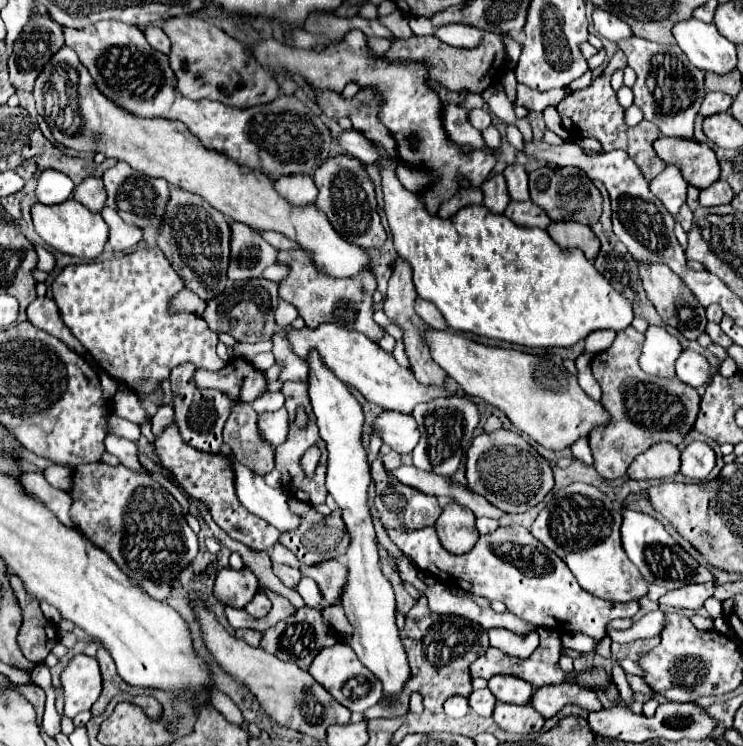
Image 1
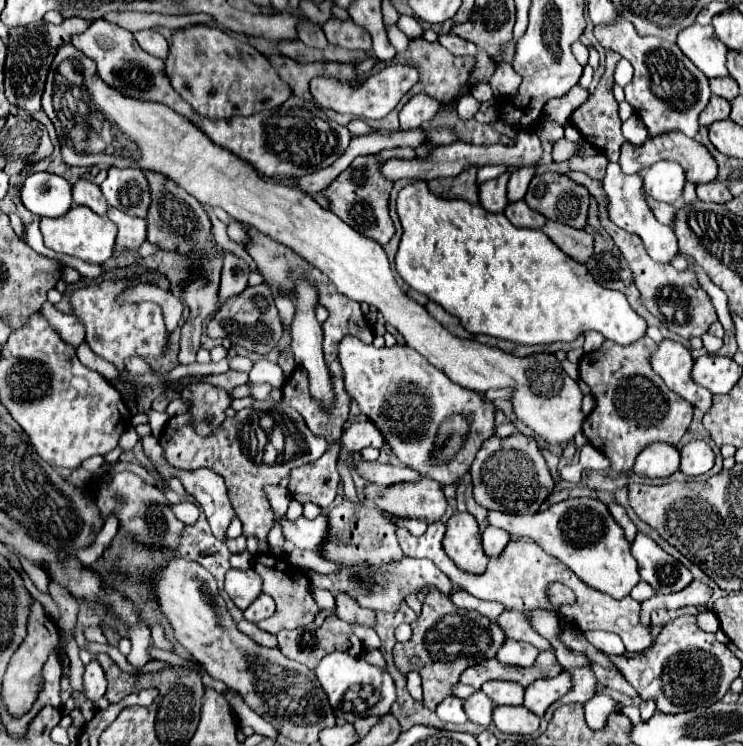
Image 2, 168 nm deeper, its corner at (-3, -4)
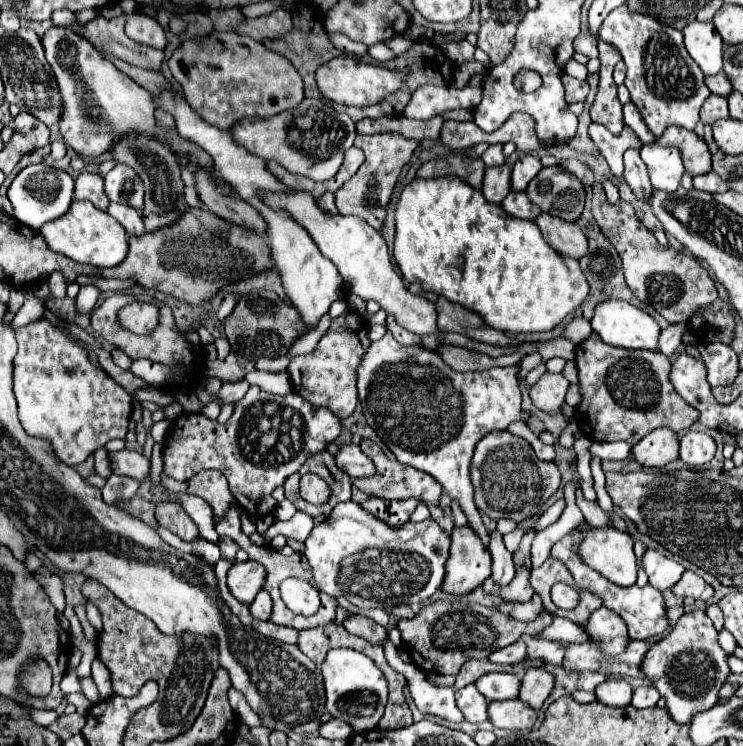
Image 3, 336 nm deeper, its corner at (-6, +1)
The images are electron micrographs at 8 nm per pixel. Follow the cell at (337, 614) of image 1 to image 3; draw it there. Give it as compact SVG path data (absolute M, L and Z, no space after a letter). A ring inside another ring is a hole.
M387 640L383 644L383 650L385 650L385 658L387 658L389 666L407 678L411 698L417 704L419 712L433 714L433 716L439 716L439 718L445 718L451 722L463 722L463 714L459 712L459 708L455 704L453 688L437 686L437 684L429 682L427 678L423 678L423 670L419 670L413 662L405 664L399 658L399 652L391 640Z

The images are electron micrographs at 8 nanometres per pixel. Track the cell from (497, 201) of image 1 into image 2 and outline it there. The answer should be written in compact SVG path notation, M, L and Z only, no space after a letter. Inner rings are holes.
M508 173L500 175L498 179L486 181L480 185L480 205L490 211L490 213L502 213L504 207L508 205L506 197L506 183L508 183Z

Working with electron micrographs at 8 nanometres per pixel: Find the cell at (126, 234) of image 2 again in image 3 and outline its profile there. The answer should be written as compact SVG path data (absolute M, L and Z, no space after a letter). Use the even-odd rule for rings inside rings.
M111 202L111 204L109 204L109 214L127 230L127 234L137 234L137 236L141 236L141 234L145 232L143 220L141 220L139 212L133 210L131 206Z

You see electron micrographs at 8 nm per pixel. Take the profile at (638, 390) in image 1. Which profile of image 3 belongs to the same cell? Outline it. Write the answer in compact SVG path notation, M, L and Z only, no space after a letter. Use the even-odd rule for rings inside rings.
M591 334L577 346L575 364L579 370L581 390L581 402L575 410L575 418L587 438L599 442L627 440L637 444L655 428L667 426L673 432L681 432L699 418L697 410L675 394L675 388L669 382L671 362L661 352L613 348L597 334Z

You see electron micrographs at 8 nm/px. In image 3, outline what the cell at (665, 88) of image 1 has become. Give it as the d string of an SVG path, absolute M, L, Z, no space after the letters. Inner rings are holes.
M625 4L613 10L601 24L599 38L615 46L627 66L625 86L631 92L631 102L639 108L649 130L659 138L665 128L681 126L693 130L699 122L699 110L711 94L705 86L701 68L693 62L683 46L683 34L671 26L661 26L647 14L633 14Z

